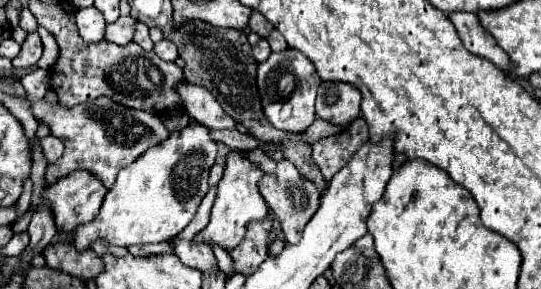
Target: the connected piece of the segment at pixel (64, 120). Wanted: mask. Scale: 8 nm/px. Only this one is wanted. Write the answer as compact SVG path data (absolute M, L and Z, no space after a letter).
M100 96L94 102L78 104L72 108L36 100L30 104L30 110L38 122L50 128L52 136L64 142L64 152L58 162L48 164L46 168L46 182L50 184L68 176L74 170L88 170L104 184L104 188L110 190L116 182L116 174L126 164L138 158L142 150L148 150L150 146L156 146L158 142L168 138L168 130L156 114L122 106L108 96Z

